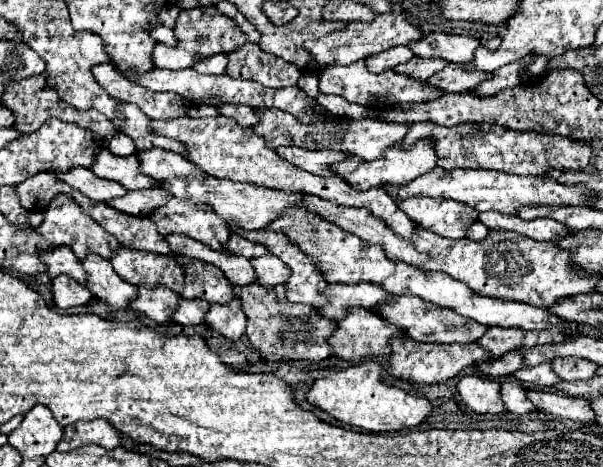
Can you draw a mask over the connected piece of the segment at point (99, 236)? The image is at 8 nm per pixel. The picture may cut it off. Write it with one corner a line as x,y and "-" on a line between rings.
58,196
58,200
54,200
54,204
50,204
50,208
44,210
44,224
36,228
36,232
46,236
54,246
72,248
72,252
80,260
84,260
88,254
98,254
104,260
112,260
120,246
118,240
114,240
114,236
110,236
104,228
98,228
98,224
94,224
90,216
86,216
74,202
70,202
68,196

